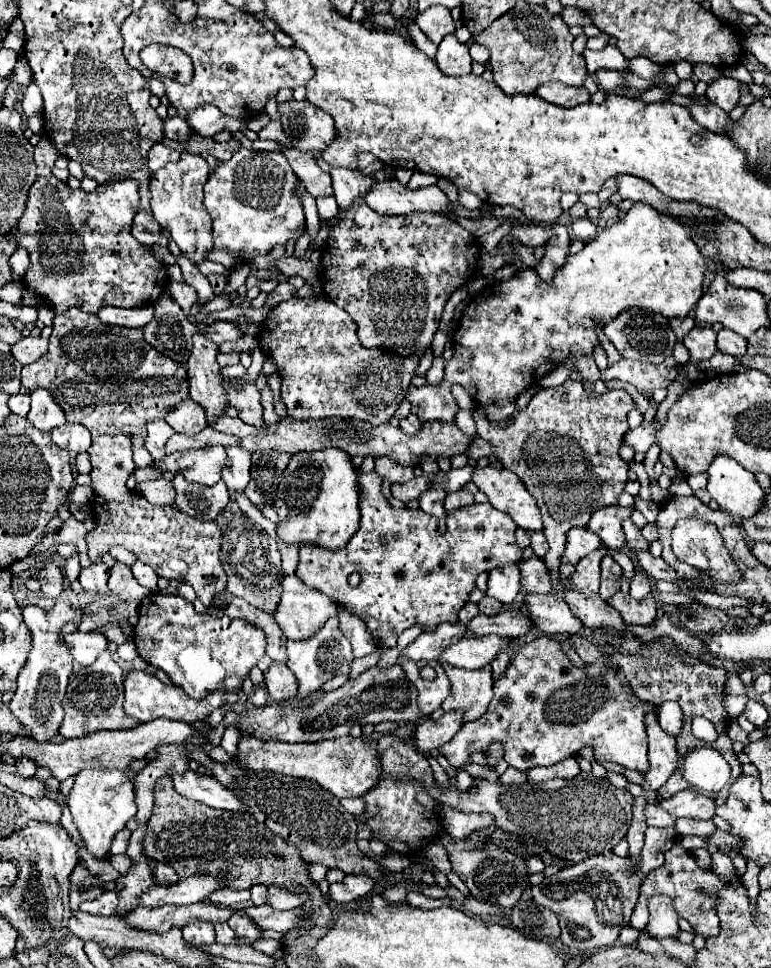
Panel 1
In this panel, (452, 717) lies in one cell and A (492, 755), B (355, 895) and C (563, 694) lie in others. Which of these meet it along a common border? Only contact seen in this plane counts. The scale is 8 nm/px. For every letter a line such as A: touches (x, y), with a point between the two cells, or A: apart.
A: apart
B: apart
C: touches (453, 737)

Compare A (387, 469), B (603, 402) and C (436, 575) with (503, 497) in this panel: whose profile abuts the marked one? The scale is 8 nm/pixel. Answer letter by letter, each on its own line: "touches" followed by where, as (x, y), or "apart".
A: apart
B: touches (529, 493)
C: touches (503, 512)

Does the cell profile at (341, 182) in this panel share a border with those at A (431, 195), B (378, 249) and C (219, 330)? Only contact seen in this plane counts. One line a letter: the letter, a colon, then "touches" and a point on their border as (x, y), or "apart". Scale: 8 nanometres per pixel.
A: touches (366, 190)
B: touches (351, 205)
C: apart

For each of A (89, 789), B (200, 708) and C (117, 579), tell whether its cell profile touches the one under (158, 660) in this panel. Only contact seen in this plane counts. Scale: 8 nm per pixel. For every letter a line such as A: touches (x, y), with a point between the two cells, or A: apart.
A: apart
B: touches (200, 698)
C: touches (145, 596)

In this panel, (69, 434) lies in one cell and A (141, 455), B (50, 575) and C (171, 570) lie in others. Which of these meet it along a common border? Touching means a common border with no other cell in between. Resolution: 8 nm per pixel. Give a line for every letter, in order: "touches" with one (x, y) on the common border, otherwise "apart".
A: apart
B: apart
C: touches (90, 443)

